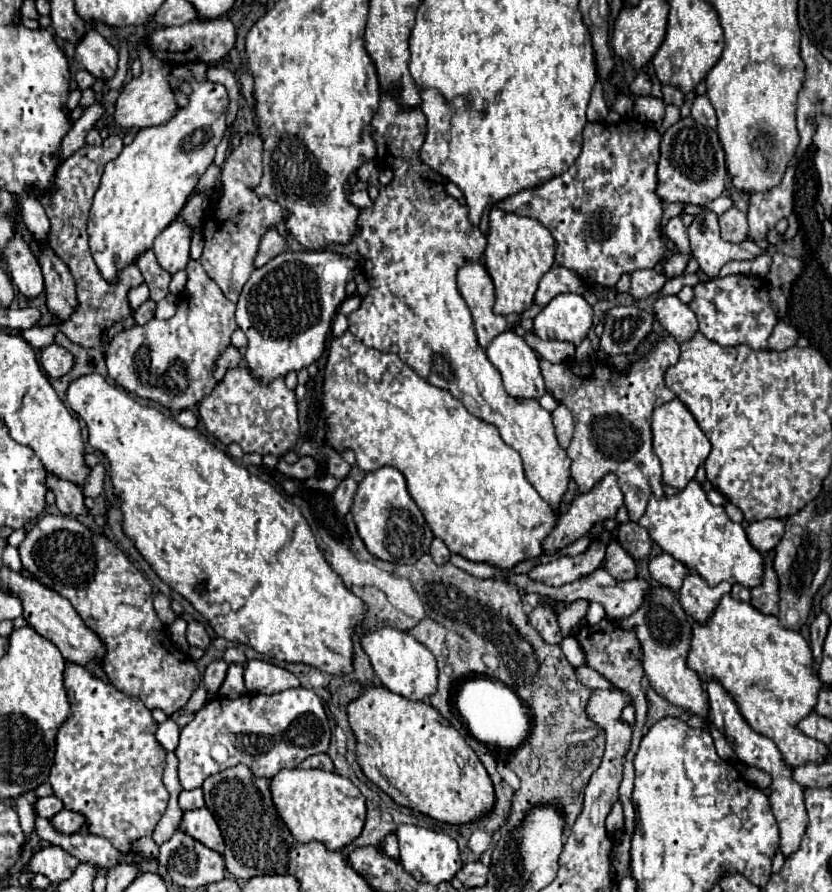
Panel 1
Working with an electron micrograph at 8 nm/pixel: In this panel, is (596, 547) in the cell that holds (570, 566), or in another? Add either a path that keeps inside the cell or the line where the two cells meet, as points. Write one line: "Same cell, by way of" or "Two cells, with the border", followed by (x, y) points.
Same cell, by way of (568, 566), (570, 573), (579, 568)

